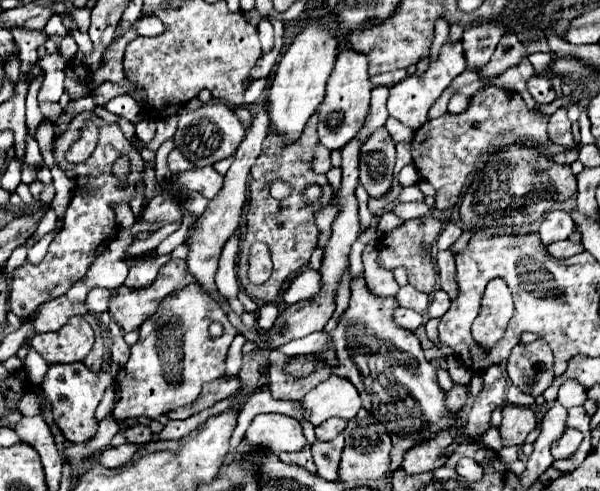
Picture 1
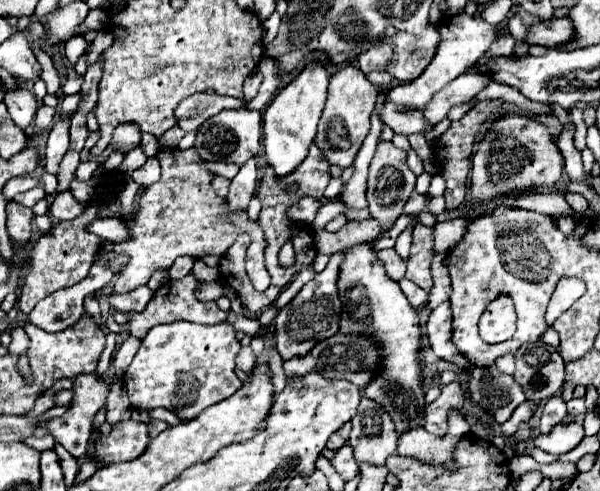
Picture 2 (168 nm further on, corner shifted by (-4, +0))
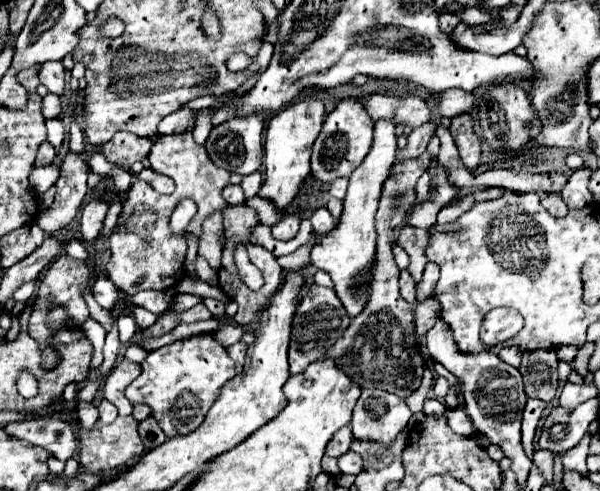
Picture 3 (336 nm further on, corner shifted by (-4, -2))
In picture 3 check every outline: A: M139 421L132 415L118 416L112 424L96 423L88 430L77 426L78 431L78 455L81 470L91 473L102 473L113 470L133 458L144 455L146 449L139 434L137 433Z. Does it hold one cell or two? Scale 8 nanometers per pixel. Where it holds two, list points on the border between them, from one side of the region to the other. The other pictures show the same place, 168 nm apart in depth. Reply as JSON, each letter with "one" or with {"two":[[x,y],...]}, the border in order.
{"A":"one"}

